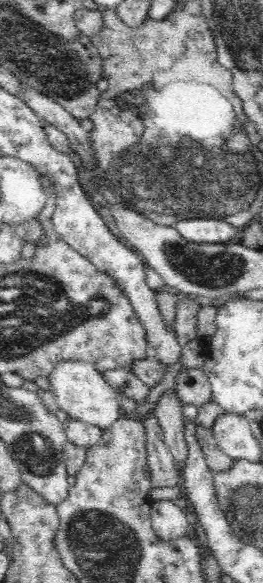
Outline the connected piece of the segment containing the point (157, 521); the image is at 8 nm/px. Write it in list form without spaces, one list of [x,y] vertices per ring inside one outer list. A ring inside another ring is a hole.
[[[155,501],[150,504],[150,520],[160,539],[178,540],[191,532],[188,517],[174,501]]]

